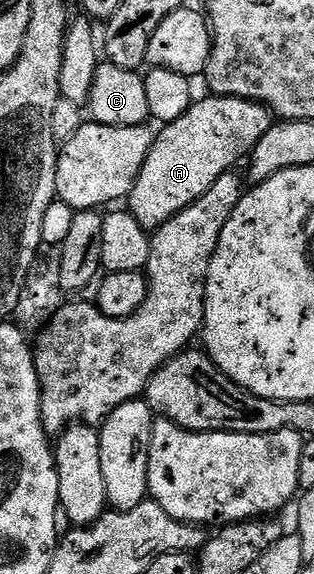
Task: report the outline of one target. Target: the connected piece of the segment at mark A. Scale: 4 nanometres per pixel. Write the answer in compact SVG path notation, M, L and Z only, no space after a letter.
M206 97L192 101L185 116L166 123L156 133L153 148L149 148L149 156L145 156L145 164L125 199L126 209L149 232L159 230L177 212L205 196L222 174L232 173L239 158L246 159L273 124L271 111L260 102Z

